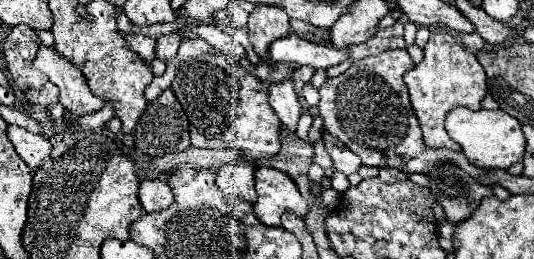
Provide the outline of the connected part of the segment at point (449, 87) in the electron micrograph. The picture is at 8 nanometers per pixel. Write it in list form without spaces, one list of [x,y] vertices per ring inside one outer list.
[[[435,28],[431,32],[431,38],[425,48],[425,58],[419,62],[411,72],[403,76],[413,112],[419,120],[419,126],[423,130],[423,140],[427,148],[451,148],[455,152],[461,152],[461,146],[447,138],[445,132],[445,116],[459,106],[465,106],[469,110],[481,108],[481,98],[487,94],[487,82],[483,66],[477,62],[475,54],[469,52],[465,46],[461,46],[457,34],[453,34],[449,28]]]

